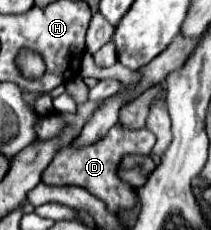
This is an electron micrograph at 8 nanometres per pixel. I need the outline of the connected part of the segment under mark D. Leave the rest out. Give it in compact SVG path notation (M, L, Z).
M113 127L101 141L91 143L89 147L73 147L73 143L67 143L57 151L57 155L51 159L51 163L45 167L41 181L47 185L77 185L87 189L91 195L99 197L111 213L127 211L137 205L137 191L119 179L117 169L125 155L149 155L155 145L155 135L147 129L131 131L125 127Z

